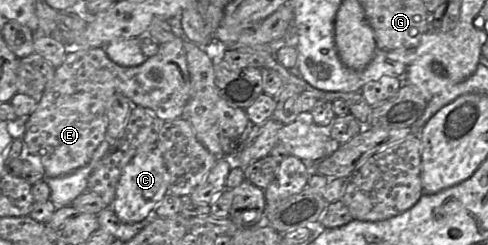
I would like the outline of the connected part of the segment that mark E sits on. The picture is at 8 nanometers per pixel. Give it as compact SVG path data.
M175 37L169 42L160 44L155 55L133 67L117 65L109 59L103 48L88 48L66 53L63 63L55 68L53 80L46 82L37 106L27 118L21 139L23 148L18 158L25 160L27 154L36 158L43 167L45 177L62 176L85 165L98 145L105 140L108 101L115 93L121 93L135 105L152 110L162 121L180 118L190 98L191 89L184 40Z

